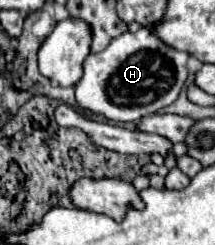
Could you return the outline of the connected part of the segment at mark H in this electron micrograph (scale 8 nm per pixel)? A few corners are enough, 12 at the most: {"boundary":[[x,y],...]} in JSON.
{"boundary":[[149,27],[85,59],[77,105],[137,121],[177,99],[189,55]]}

